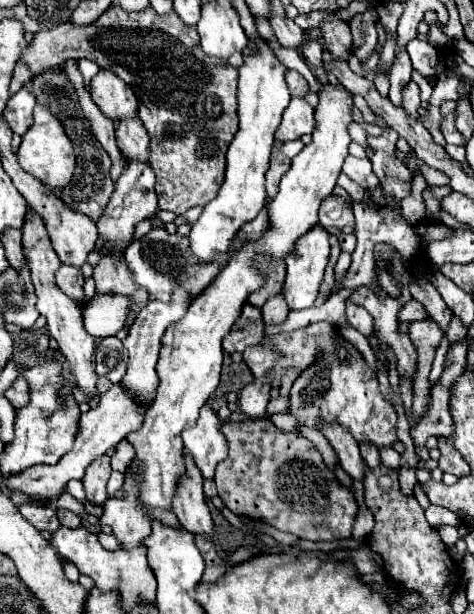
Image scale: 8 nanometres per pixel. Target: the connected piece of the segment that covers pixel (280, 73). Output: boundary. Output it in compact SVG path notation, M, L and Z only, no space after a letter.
M267 40L259 42L257 56L249 56L251 42L243 52L243 64L239 66L239 88L237 88L237 102L239 102L239 130L229 144L227 150L227 172L225 182L215 200L205 204L203 214L191 228L191 250L201 260L211 260L215 252L227 252L231 246L233 236L239 228L253 220L265 204L265 172L269 168L269 154L273 146L275 130L281 124L281 114L287 108L291 94L285 84L287 68L277 60L275 52L267 44Z

